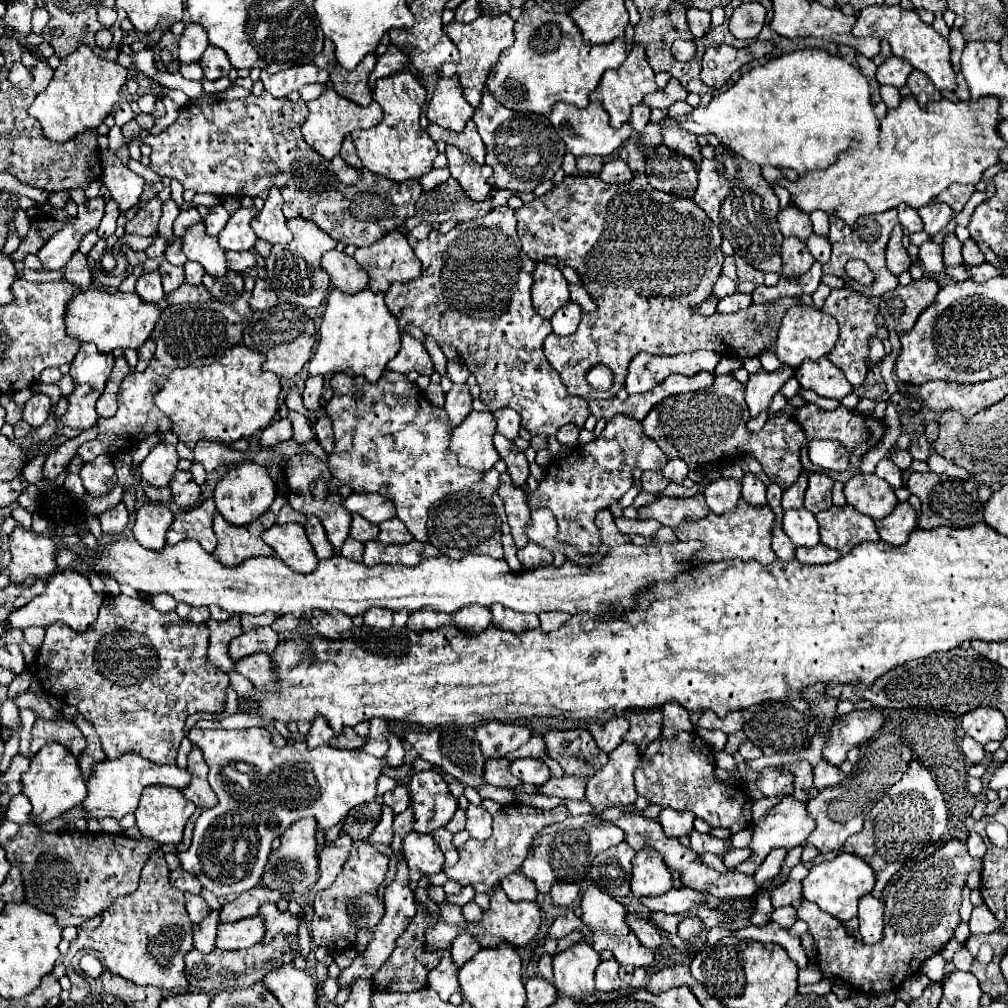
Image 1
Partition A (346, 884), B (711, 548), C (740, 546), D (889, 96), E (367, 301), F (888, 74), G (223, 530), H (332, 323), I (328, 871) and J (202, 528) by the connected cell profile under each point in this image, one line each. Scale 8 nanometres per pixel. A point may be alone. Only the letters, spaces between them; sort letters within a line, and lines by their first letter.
A
B C
D
E H
F
G
I
J

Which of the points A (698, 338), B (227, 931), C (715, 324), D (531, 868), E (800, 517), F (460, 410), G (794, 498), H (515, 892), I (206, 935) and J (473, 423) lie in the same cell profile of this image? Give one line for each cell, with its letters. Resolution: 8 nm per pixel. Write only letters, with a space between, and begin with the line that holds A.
A C
B
D
E
F
G
H
I
J

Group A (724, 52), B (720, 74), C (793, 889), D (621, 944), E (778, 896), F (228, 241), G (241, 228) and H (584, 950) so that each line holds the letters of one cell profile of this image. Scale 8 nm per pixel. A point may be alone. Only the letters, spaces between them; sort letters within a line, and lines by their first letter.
A B
C E
D
F G
H

